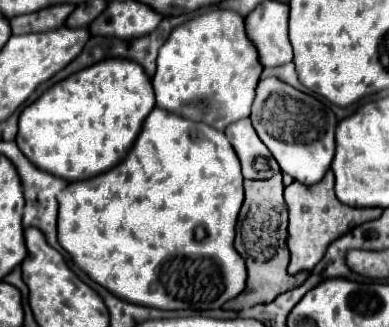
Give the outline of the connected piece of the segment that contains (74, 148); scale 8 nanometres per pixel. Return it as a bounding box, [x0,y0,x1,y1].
[17,59,155,181]

